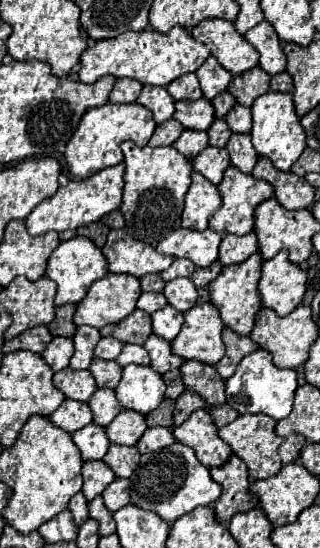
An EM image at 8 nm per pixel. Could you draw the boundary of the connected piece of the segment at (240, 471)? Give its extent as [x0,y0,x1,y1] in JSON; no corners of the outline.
[210,454,258,526]

